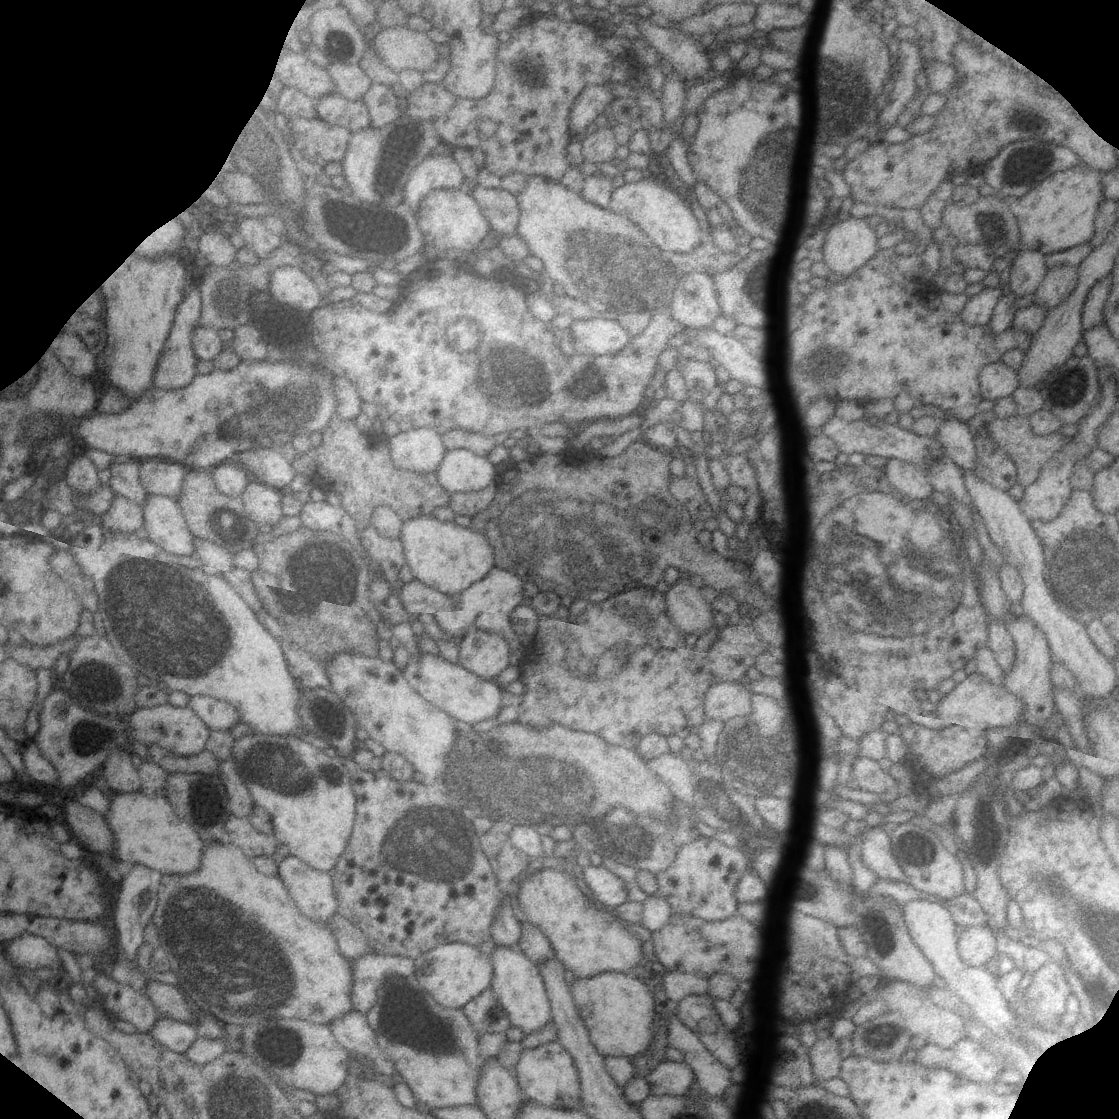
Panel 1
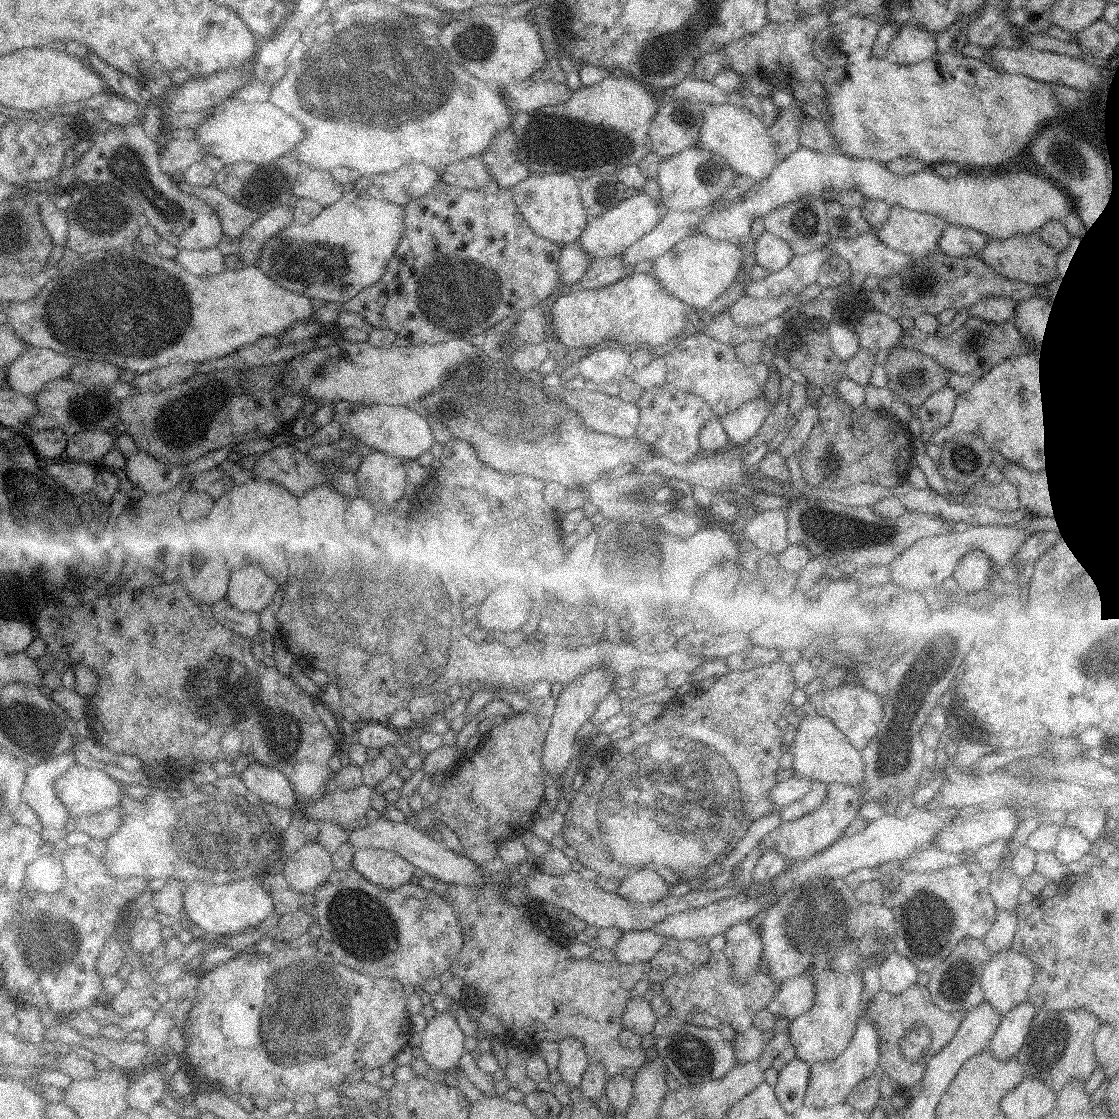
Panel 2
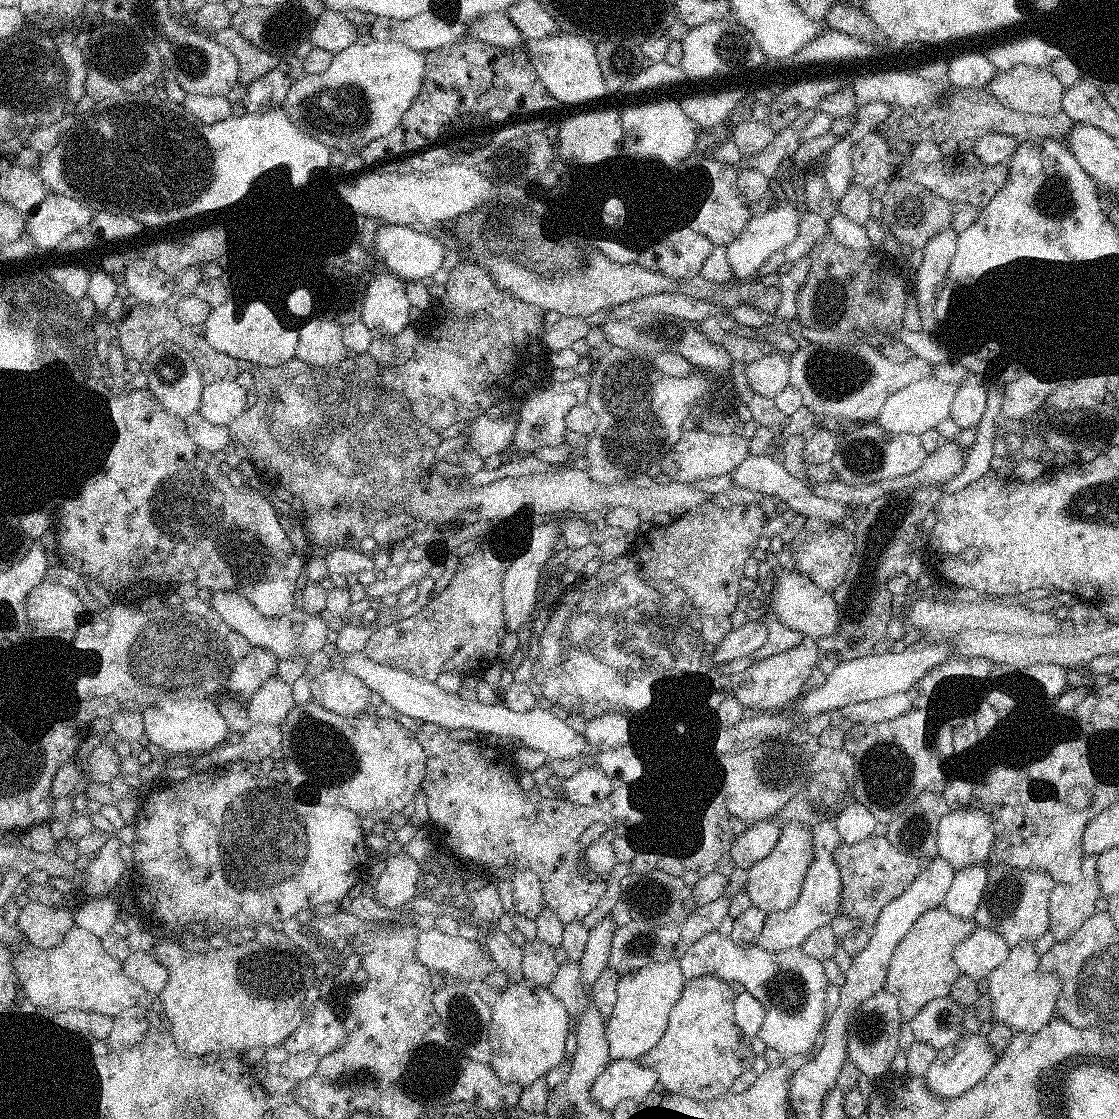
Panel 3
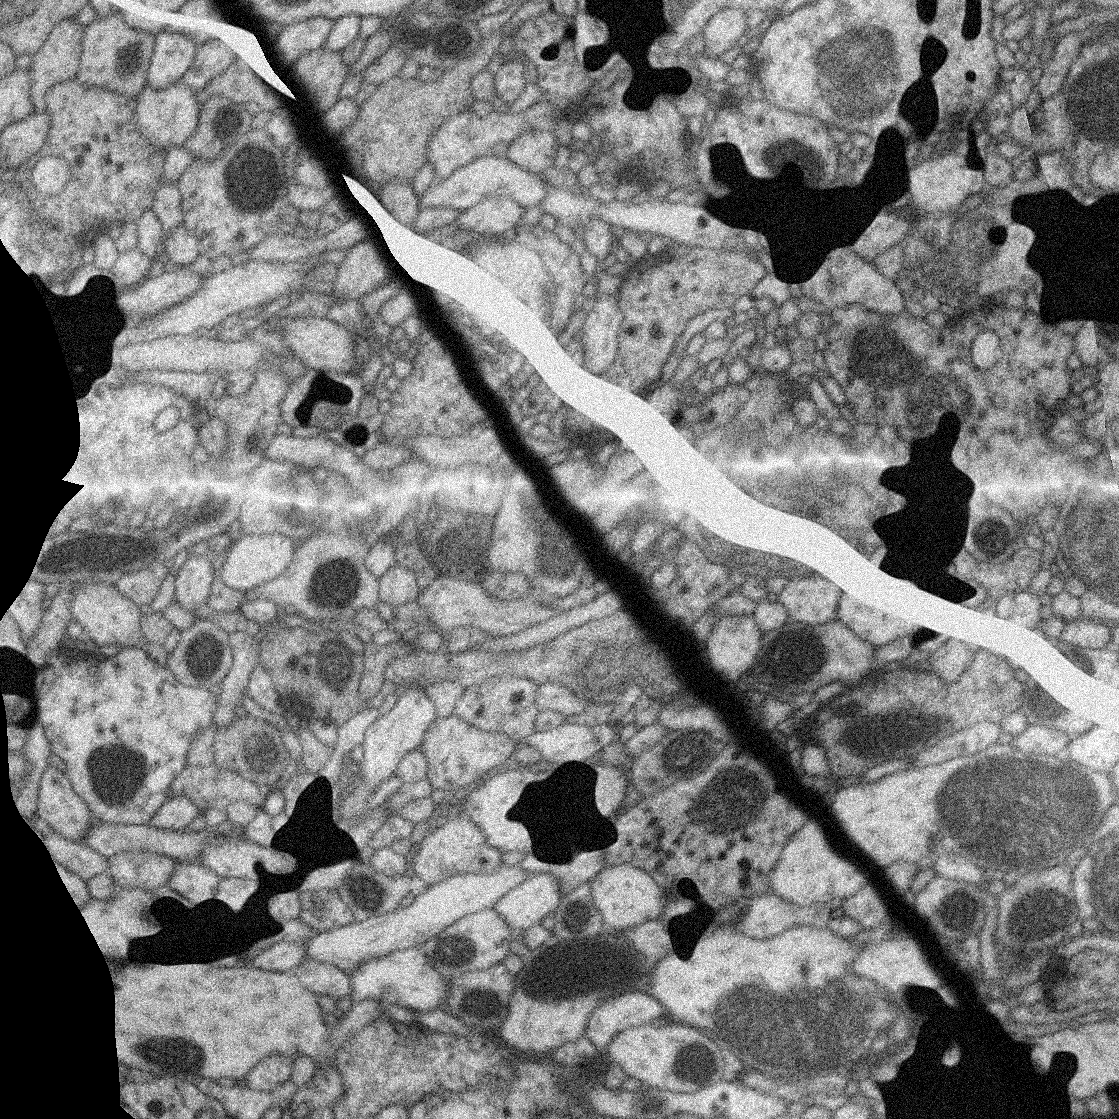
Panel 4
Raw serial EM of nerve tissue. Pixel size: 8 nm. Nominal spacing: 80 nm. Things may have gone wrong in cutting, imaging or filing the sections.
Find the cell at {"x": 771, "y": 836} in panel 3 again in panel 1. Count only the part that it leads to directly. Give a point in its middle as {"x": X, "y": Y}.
{"x": 1112, "y": 488}

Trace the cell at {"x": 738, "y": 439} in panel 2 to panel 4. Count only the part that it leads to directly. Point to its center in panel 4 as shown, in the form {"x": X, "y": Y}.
{"x": 389, "y": 739}

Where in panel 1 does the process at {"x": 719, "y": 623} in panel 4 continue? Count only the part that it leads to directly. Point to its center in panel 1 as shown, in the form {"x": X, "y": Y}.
{"x": 487, "y": 654}

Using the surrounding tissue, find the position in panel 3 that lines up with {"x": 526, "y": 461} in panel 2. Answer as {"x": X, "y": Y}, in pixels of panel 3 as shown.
{"x": 526, "y": 291}

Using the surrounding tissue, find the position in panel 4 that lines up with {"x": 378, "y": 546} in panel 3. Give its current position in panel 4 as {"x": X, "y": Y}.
{"x": 745, "y": 377}

